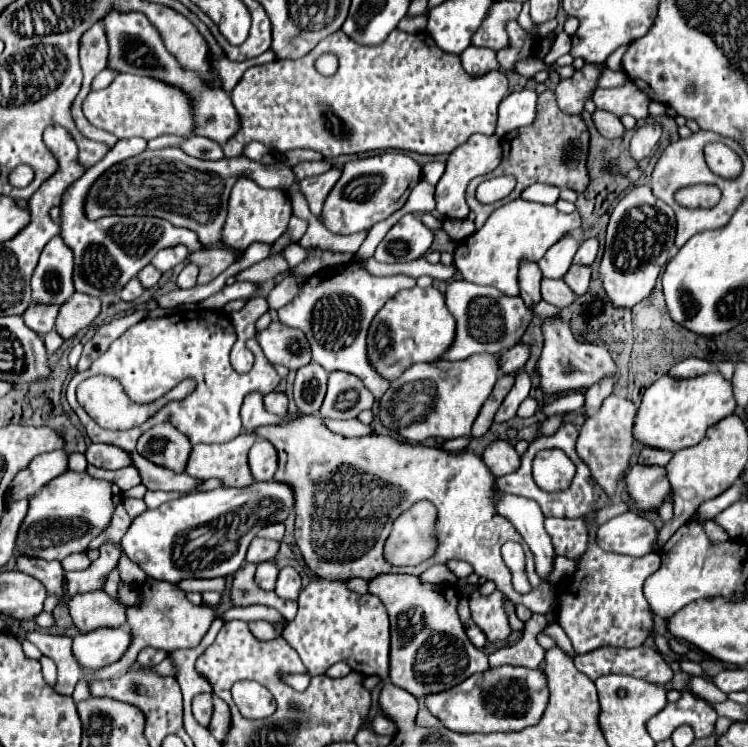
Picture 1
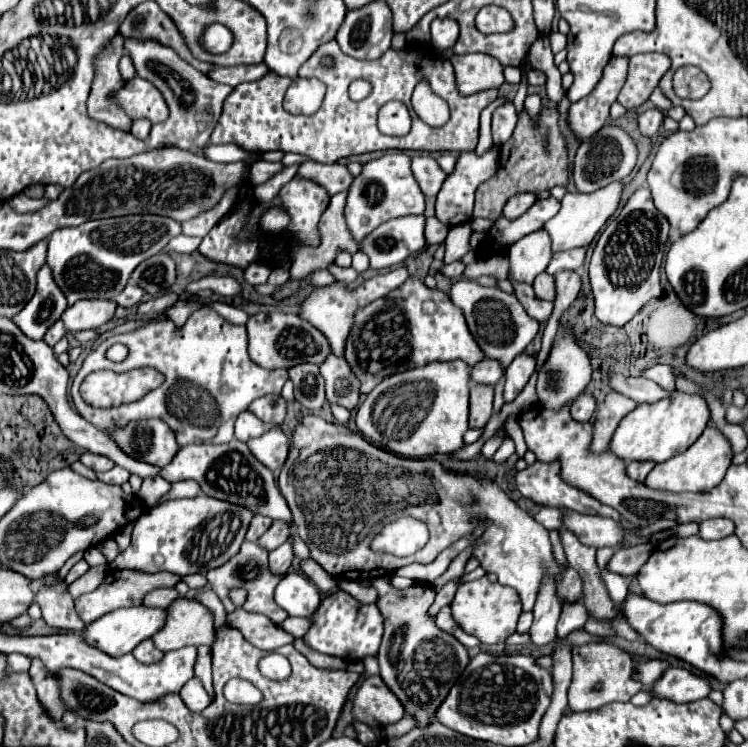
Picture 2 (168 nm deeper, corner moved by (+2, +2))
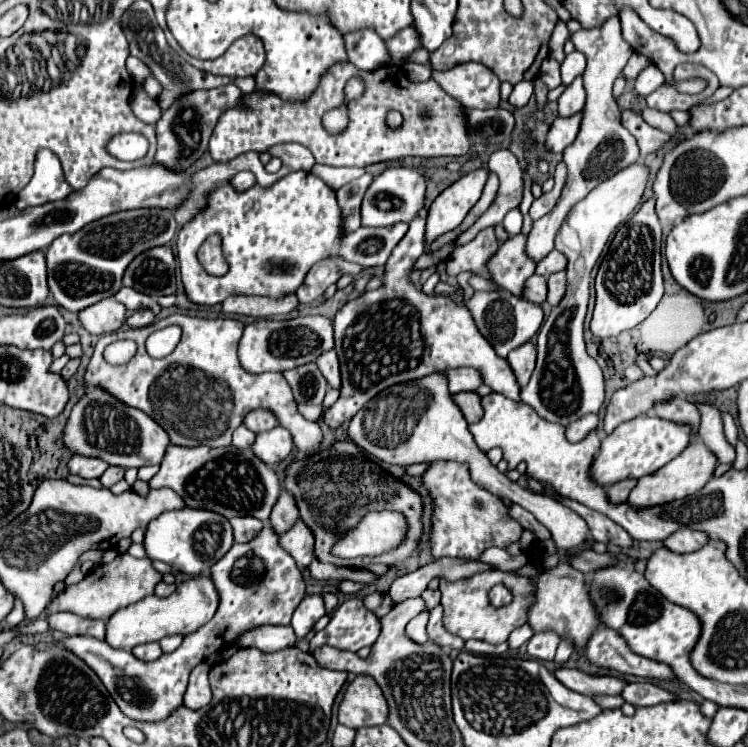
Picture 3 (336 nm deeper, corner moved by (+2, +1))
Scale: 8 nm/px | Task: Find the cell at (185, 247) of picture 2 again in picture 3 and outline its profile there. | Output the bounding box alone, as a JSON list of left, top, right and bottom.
[178,172,408,306]

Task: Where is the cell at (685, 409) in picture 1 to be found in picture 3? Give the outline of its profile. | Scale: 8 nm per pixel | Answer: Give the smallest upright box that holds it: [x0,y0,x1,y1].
[590,414,690,486]

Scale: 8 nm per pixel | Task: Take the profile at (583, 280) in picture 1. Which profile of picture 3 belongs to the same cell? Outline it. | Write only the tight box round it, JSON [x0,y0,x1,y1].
[548,272,566,306]

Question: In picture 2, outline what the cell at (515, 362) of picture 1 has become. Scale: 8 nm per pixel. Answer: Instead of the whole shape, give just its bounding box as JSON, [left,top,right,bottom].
[472,359,504,385]

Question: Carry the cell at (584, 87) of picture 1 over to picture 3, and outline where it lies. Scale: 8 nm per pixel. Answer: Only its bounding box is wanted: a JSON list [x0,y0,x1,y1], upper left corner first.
[540,58,562,88]

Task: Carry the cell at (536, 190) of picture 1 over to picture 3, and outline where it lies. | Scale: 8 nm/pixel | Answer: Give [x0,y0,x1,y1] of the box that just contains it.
[502,208,522,236]

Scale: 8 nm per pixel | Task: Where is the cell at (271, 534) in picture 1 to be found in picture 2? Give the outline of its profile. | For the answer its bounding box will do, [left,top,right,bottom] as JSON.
[246,515,272,541]

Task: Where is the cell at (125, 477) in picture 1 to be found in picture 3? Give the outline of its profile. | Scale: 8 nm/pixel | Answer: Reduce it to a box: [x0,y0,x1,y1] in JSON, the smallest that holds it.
[100,466,124,488]

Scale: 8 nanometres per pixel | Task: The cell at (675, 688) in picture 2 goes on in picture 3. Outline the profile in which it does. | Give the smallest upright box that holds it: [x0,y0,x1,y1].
[620,682,674,706]

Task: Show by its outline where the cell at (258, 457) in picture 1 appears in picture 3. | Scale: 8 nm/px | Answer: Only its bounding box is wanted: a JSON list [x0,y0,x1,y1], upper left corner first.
[252,426,292,466]

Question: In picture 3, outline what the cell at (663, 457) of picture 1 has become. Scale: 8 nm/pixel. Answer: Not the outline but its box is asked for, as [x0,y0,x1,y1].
[606,482,636,504]

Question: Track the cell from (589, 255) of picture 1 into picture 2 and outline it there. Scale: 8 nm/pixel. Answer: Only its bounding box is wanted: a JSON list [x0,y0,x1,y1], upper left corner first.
[546,247,586,275]

